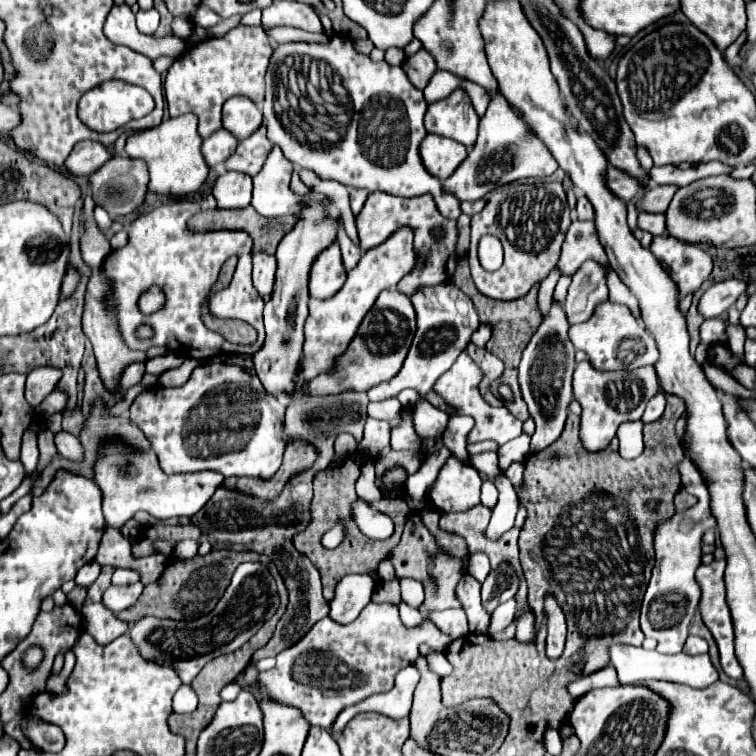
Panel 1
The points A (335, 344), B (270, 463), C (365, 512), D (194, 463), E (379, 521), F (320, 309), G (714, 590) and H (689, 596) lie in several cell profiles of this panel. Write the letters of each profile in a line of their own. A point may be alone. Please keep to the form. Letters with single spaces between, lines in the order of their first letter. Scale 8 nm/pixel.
A F
B D
C E
G
H

